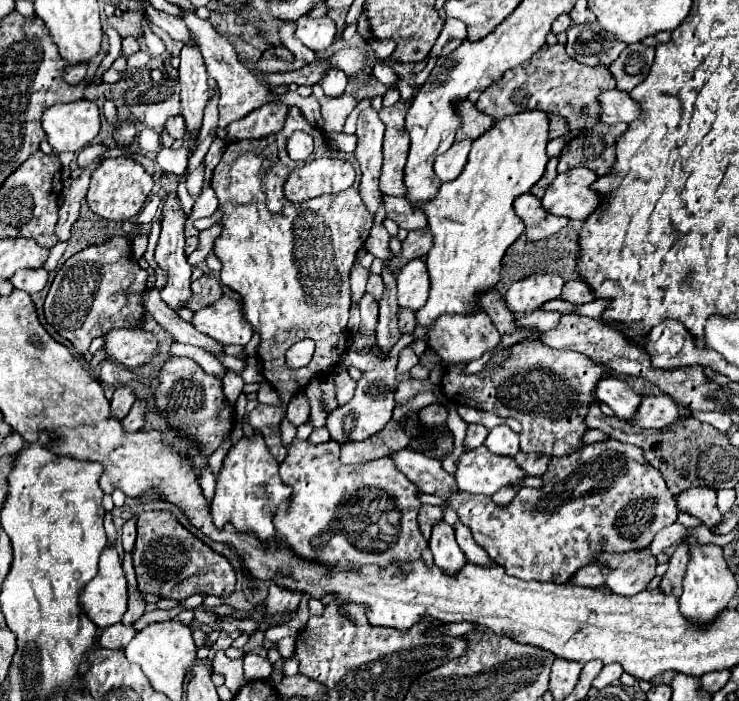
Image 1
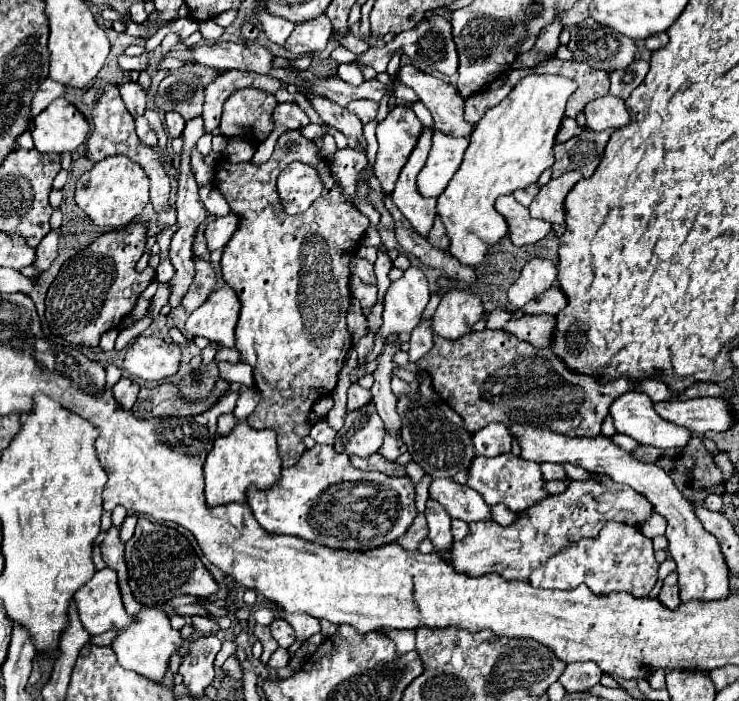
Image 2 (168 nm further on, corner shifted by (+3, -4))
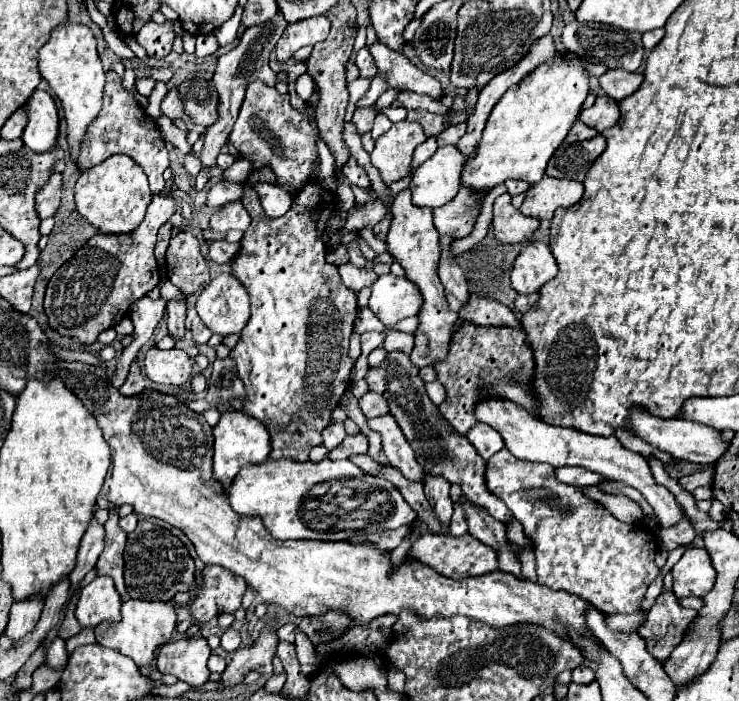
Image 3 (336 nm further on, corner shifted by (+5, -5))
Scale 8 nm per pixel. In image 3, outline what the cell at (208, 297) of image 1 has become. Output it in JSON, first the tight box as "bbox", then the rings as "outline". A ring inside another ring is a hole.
{"bbox":[167,232,211,298],"outline":[[[179,232],[171,238],[167,248],[167,274],[187,298],[199,294],[211,280],[209,262],[203,258],[199,240],[191,232]]]}

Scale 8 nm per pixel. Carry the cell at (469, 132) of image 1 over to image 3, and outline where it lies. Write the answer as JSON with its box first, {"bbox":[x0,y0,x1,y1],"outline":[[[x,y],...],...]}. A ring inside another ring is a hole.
{"bbox":[357,42,443,106],"outline":[[[375,42],[369,50],[375,58],[377,74],[371,80],[371,88],[357,102],[357,106],[373,106],[375,100],[389,88],[411,90],[417,94],[427,94],[435,100],[443,98],[443,88],[437,78],[417,68],[405,54],[395,52],[381,42]]]}

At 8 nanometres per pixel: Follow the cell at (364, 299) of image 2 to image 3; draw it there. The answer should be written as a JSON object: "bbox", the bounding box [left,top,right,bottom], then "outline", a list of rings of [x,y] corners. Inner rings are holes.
{"bbox":[339,264,377,292],"outline":[[[343,264],[339,266],[339,276],[343,280],[343,284],[353,290],[353,292],[359,292],[367,286],[373,286],[375,280],[377,280],[377,274],[373,270],[359,270],[351,264]]]}

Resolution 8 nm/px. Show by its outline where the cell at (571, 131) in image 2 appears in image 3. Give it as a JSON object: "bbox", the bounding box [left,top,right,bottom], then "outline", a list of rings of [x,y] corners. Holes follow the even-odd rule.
{"bbox":[565,120,597,144],"outline":[[[577,120],[577,122],[573,124],[573,128],[571,128],[571,132],[567,134],[565,142],[573,144],[573,142],[581,142],[581,140],[589,140],[589,138],[593,138],[595,134],[597,134],[597,130],[589,128],[589,126],[585,126],[585,124],[581,122],[581,120]]]}

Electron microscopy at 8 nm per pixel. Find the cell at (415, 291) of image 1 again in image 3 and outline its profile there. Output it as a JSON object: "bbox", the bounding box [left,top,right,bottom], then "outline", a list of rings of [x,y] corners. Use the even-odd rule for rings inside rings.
{"bbox":[369,274,423,326],"outline":[[[385,274],[379,276],[371,288],[373,294],[369,298],[369,308],[383,324],[393,326],[409,316],[417,316],[423,308],[419,288],[407,278]]]}

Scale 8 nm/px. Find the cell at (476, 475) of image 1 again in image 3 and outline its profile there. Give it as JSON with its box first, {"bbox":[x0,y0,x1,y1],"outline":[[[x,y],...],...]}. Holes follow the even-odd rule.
{"bbox":[485,448,661,614],"outline":[[[507,448],[499,450],[487,462],[485,480],[489,492],[507,504],[511,514],[523,524],[525,534],[533,540],[537,556],[537,584],[549,586],[551,590],[567,590],[571,594],[577,594],[607,614],[615,612],[631,614],[641,608],[641,600],[645,596],[647,586],[661,574],[655,564],[657,554],[655,532],[643,526],[639,528],[635,524],[619,522],[599,502],[585,498],[579,488],[559,482],[555,478],[553,466],[523,462],[515,458]]]}

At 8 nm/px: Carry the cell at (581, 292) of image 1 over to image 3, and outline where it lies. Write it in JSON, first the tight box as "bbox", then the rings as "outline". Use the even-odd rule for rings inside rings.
{"bbox":[515,294,539,314],"outline":[[[529,294],[529,296],[519,296],[517,300],[515,300],[515,308],[521,312],[521,314],[525,314],[527,310],[531,310],[535,304],[537,304],[537,300],[539,300],[539,294]]]}

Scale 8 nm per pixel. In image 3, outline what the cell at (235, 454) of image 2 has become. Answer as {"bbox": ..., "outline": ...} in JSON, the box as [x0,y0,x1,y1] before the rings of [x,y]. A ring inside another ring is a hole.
{"bbox":[213,410,271,488],"outline":[[[241,410],[223,412],[217,426],[213,428],[215,436],[215,456],[213,456],[213,478],[221,482],[223,488],[229,488],[233,484],[233,478],[239,474],[239,470],[245,464],[259,464],[269,460],[271,454],[271,440],[269,432],[263,424],[255,422],[251,416],[243,414]]]}

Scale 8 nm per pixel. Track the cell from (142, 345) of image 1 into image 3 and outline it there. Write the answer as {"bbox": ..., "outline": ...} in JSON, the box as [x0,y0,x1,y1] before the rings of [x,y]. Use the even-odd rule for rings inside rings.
{"bbox":[143,346,191,386],"outline":[[[157,346],[149,348],[143,360],[145,376],[157,384],[183,386],[191,380],[191,360],[185,350],[171,348],[161,350]]]}

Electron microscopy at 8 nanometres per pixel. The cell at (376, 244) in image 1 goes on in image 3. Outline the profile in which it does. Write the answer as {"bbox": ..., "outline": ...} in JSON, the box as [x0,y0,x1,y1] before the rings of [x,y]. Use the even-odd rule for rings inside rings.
{"bbox":[369,414,425,482],"outline":[[[391,414],[371,418],[369,428],[381,434],[383,454],[387,456],[391,466],[399,468],[405,478],[409,478],[413,482],[421,482],[425,476],[423,468],[415,462],[415,454],[407,442],[407,438],[399,430],[399,424],[395,422],[395,418]]]}

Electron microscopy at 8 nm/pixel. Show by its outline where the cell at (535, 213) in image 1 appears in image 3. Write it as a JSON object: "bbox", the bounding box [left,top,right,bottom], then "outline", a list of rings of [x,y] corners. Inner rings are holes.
{"bbox":[491,194,539,244],"outline":[[[501,194],[493,204],[493,222],[491,222],[491,226],[493,226],[495,238],[499,242],[515,244],[515,242],[531,240],[533,234],[539,228],[539,220],[521,214],[521,210],[517,210],[511,204],[511,196]]]}

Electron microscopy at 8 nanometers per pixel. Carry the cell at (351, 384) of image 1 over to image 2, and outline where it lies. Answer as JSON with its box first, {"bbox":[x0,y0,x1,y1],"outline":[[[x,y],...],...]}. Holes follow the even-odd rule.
{"bbox":[347,383,371,411],"outline":[[[353,383],[351,387],[349,387],[349,403],[347,403],[347,409],[349,411],[355,411],[355,409],[361,409],[363,405],[367,405],[367,403],[371,403],[371,391],[369,389],[363,389],[363,387],[359,387],[357,383]]]}

